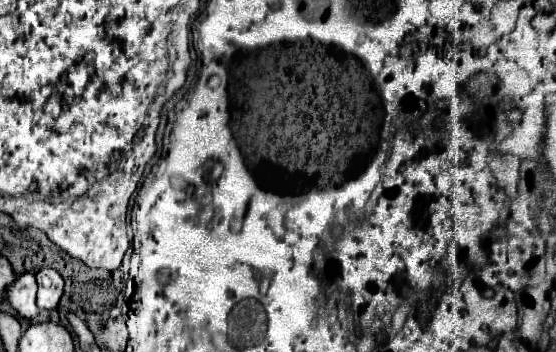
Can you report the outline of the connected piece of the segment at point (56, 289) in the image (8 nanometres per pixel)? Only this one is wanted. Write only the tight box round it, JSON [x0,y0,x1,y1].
[35,268,63,310]

